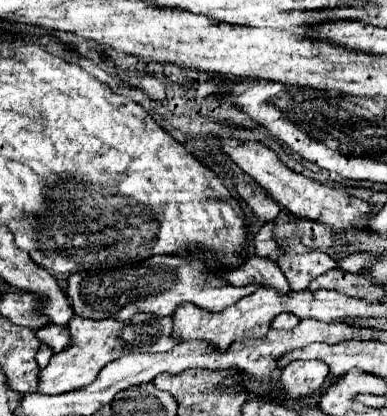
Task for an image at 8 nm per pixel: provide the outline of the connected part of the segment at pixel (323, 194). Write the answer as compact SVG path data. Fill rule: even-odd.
M219 140L219 146L223 148L225 154L231 156L231 160L235 164L239 164L239 168L253 176L255 182L259 182L281 206L285 206L289 212L293 212L297 218L311 218L311 220L319 220L325 224L335 226L337 230L361 230L367 228L367 214L371 212L371 206L365 200L353 198L349 196L345 190L339 188L331 188L327 184L309 180L301 174L291 172L273 150L265 148L259 142L239 142L239 140Z

